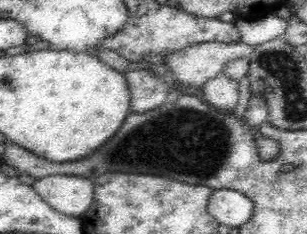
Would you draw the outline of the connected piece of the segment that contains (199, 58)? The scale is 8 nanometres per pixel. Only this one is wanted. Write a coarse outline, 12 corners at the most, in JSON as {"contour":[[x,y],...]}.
{"contour":[[242,41],[190,44],[164,56],[178,82],[197,89],[247,58]]}

